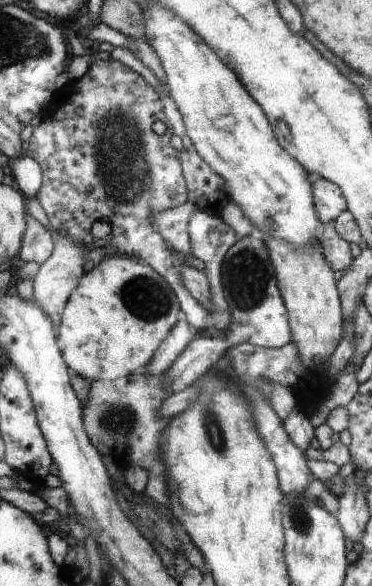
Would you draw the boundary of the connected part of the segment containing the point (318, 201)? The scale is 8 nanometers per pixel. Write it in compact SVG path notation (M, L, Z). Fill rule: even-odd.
M314 178L311 183L316 213L319 215L321 223L334 222L341 213L348 210L344 192L336 183L321 178Z

